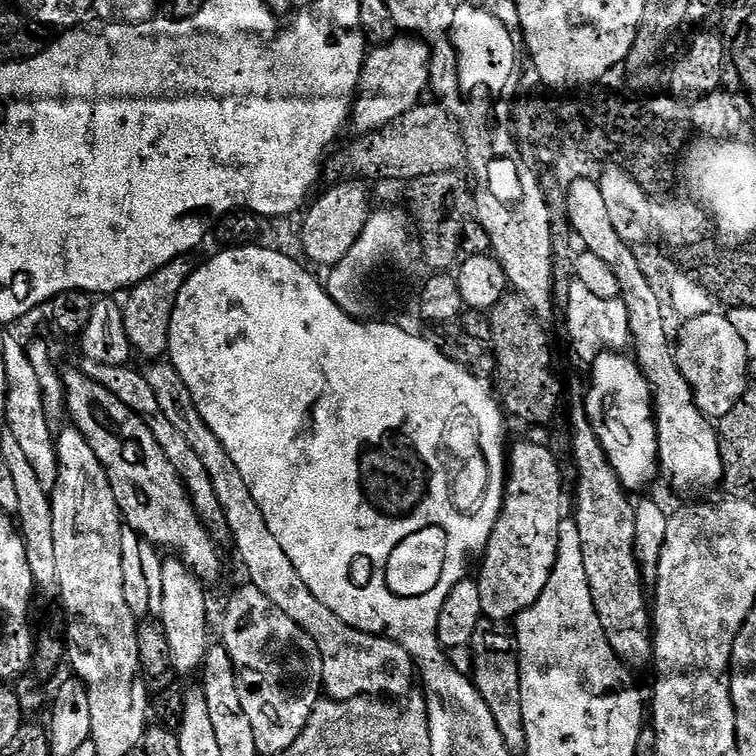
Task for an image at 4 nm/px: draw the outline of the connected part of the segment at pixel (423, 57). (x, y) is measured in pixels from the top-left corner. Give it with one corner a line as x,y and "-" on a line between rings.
400,34
388,44
373,47
365,55
364,69
360,71
360,86
356,89
350,117
351,127
356,127
360,134
374,133
419,105
420,95
429,88
430,49
423,39

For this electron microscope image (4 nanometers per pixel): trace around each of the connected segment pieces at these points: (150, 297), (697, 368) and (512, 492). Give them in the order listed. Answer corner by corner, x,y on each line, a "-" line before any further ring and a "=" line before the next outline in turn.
184,258
172,260
166,266
154,270
154,274
134,285
127,293
128,301
126,299
123,301
126,338
130,338
133,353
137,357
145,356
145,361
159,361
167,353
172,311
182,286
186,286
194,271
193,265
188,265
188,262
=
715,310
687,318
680,325
673,356
679,372
692,388
696,405
711,420
719,420
734,408
748,388
750,357
746,344
725,313
=
524,440
511,445
506,456
504,505
500,517
482,553
480,576
476,580
482,598
484,616
490,620
515,621
546,590
554,570
560,537
560,499
564,484
560,481
560,464
548,448

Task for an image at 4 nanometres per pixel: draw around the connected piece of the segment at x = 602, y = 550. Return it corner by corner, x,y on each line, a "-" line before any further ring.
583,407
572,412
572,460
576,463
576,513
574,519
578,526
578,534
582,538
582,562
586,562
586,578
590,586
590,594
594,598
594,610
598,610
598,618
602,622
602,630
614,650
614,654
629,669
644,668
653,663
654,625
650,611
650,596
644,593
646,583
640,570
640,563
635,558
634,530
635,512
633,501
628,501
626,491
616,472
606,458
606,450
602,450
602,442
594,430
592,421

